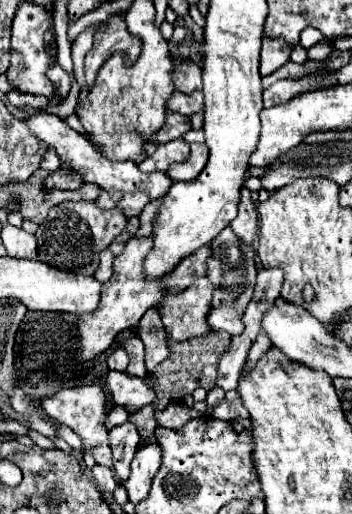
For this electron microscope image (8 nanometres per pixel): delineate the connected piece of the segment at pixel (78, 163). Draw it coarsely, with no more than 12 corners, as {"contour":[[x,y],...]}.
{"contour":[[31,112],[23,122],[83,182],[105,192],[147,190],[173,184],[143,174],[133,160],[109,160],[59,116]]}

